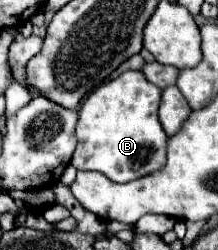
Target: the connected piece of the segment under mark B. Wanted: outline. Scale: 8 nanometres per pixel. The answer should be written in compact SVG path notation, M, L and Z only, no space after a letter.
M125 71L94 89L79 109L77 149L71 165L77 171L99 171L117 183L157 171L165 165L167 153L167 133L157 117L159 99L161 89L149 83L141 71Z

